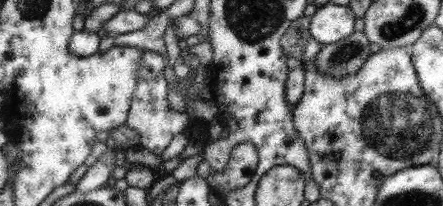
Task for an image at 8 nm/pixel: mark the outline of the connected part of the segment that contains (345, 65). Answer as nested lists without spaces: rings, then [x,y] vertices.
[[[353,32],[344,40],[322,45],[315,54],[313,62],[316,64],[316,69],[324,75],[330,75],[336,79],[349,77],[355,75],[370,56],[368,46],[369,41],[362,32]]]

